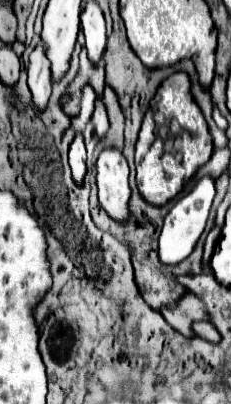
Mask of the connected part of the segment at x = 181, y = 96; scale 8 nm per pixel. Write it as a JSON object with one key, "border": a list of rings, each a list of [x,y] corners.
{"border":[[[177,71],[167,77],[157,89],[151,105],[145,113],[143,127],[139,131],[135,165],[137,165],[137,187],[143,199],[151,205],[165,205],[177,193],[183,191],[185,183],[197,173],[201,165],[213,155],[213,141],[209,135],[207,121],[191,95],[191,79],[187,73]]]}

